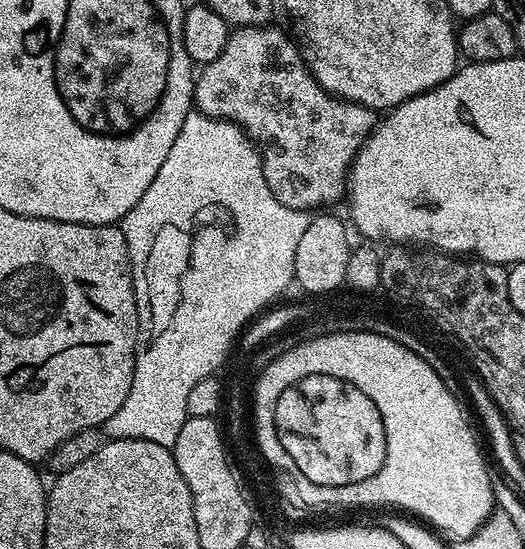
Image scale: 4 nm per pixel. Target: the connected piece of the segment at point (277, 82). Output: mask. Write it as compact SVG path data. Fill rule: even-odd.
M275 27L234 29L227 37L225 50L221 50L213 62L202 65L196 75L193 104L207 116L239 125L257 142L263 157L263 177L269 182L269 190L273 190L277 202L302 212L319 210L322 204L331 204L342 196L344 199L351 164L375 129L377 116L372 109L336 99L322 88L307 71L300 45Z

